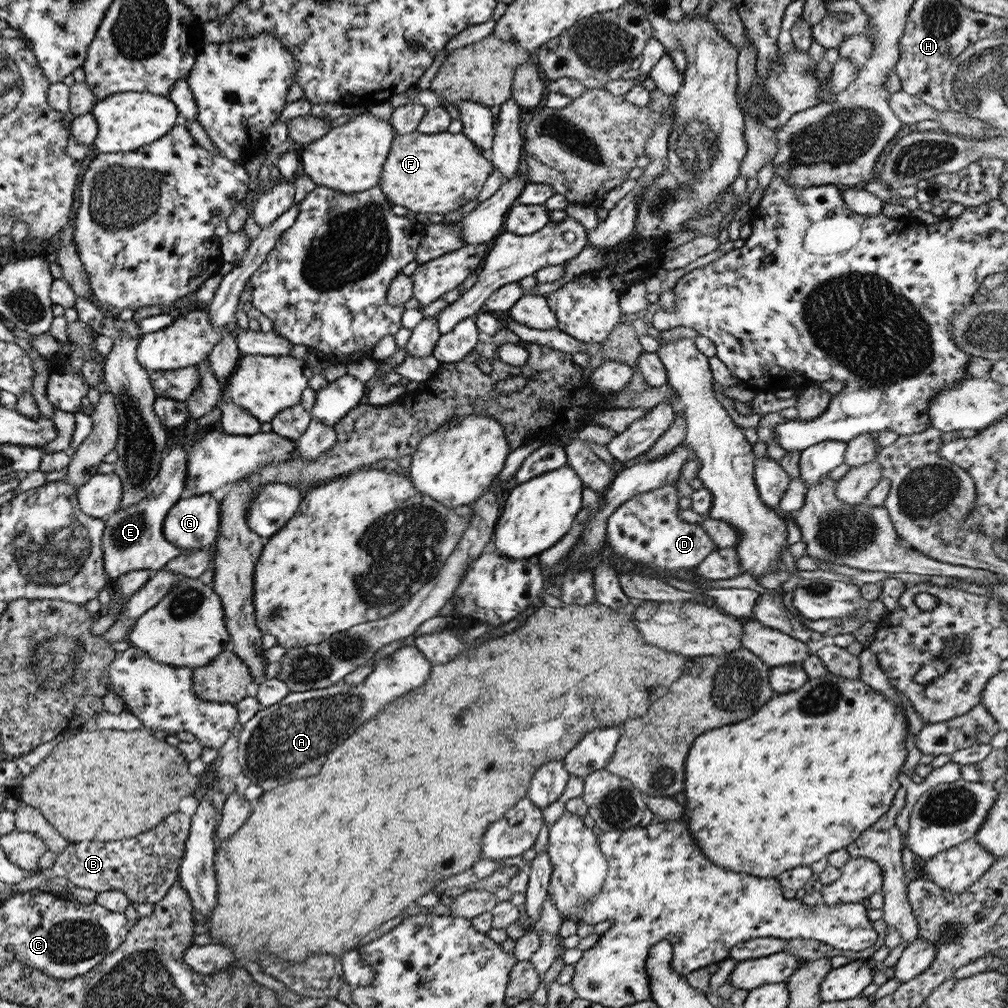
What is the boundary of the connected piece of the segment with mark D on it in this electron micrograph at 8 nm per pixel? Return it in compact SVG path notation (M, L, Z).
M675 483L635 494L612 512L607 520L607 538L614 558L618 556L642 562L644 568L654 568L657 576L662 577L663 570L694 569L716 550L715 542L707 535L705 528L699 523L682 521L678 516L678 501L681 498Z

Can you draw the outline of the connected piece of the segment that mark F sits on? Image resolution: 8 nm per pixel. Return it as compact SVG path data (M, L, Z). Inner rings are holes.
M416 130L394 138L388 160L382 168L379 186L392 205L401 205L414 213L446 216L477 199L493 172L490 156L482 154L482 150L462 132L420 134Z

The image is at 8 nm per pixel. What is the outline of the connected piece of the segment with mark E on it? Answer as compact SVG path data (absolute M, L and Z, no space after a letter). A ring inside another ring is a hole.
M186 427L184 432L174 438L174 445L168 456L162 460L159 476L152 487L148 498L138 504L127 506L107 516L104 521L104 530L101 538L104 572L107 578L118 579L124 573L133 570L151 570L155 572L167 566L167 562L180 556L191 553L190 550L176 548L163 535L163 522L168 511L187 495L185 478L187 475L186 460Z

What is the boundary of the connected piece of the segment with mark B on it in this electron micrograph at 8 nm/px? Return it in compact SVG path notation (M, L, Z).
M192 795L184 798L180 804L182 812L174 812L166 816L156 828L138 834L136 838L119 841L82 841L71 843L58 852L53 867L58 876L68 878L78 888L86 888L97 894L106 890L124 892L133 904L160 902L169 891L170 886L177 882L178 864L185 851L191 818L196 807L202 803Z

